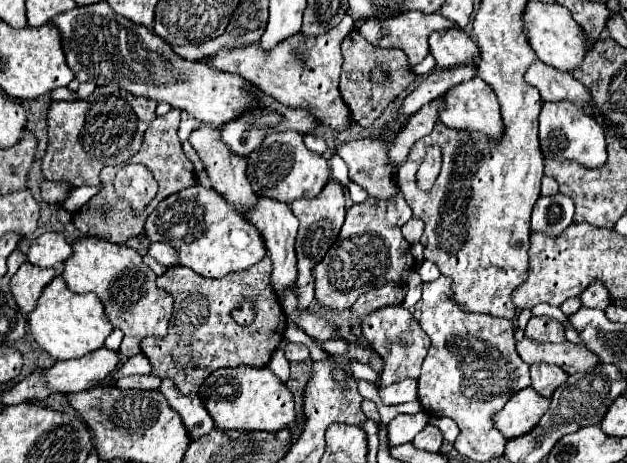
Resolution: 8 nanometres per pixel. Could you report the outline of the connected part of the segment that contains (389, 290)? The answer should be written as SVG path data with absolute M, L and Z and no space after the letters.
M386 282L378 288L372 288L370 292L362 294L356 304L352 306L352 314L354 318L362 320L366 314L382 308L382 306L396 306L402 304L406 294L406 286L404 284L396 284L396 282Z

